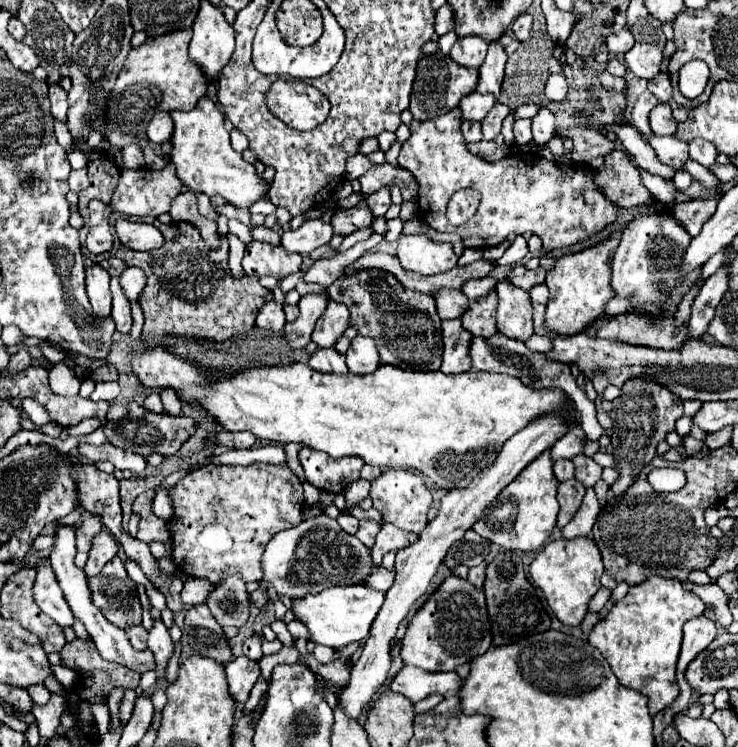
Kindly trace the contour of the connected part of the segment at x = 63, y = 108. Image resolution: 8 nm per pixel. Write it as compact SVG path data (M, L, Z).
M50 84L50 110L52 110L52 116L58 118L60 122L66 122L66 112L68 112L68 102L66 102L66 92L58 86L58 84Z

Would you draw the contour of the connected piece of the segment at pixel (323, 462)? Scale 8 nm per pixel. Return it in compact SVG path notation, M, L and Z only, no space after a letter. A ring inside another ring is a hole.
M302 446L298 452L300 462L306 472L306 480L324 492L340 492L348 484L360 478L360 468L364 466L362 458L330 458L318 450Z

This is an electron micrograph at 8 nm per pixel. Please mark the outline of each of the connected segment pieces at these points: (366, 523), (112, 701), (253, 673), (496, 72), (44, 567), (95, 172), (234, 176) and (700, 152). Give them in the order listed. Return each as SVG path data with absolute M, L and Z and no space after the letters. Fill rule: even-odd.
M360 520L360 528L356 532L356 538L362 540L368 548L372 548L374 546L374 538L376 538L380 526L382 524L380 522L374 522L374 520Z
M112 690L110 696L108 696L108 708L112 712L112 726L110 726L110 730L114 730L118 726L118 708L120 708L122 694L124 694L124 690Z
M238 656L238 658L232 658L232 660L226 664L224 670L226 670L226 676L228 676L230 696L232 696L236 702L246 702L252 686L254 686L256 680L258 680L258 674L260 674L258 662L250 660L250 658L246 658L246 656Z
M492 42L486 54L486 60L480 66L480 80L478 80L478 92L486 94L500 94L500 84L504 78L504 64L506 64L508 56L504 52L504 46L500 42Z
M40 558L36 566L36 580L34 580L32 592L40 610L48 614L58 626L62 628L72 626L72 620L74 620L72 610L62 594L62 588L58 586L58 580L54 576L54 570L48 558Z
M94 152L88 154L88 178L90 186L84 192L80 192L80 202L78 202L78 212L84 218L88 218L88 202L92 198L110 204L114 186L118 186L120 168L114 166L104 152Z
M204 96L194 110L172 110L170 118L174 120L174 132L170 138L170 160L174 162L176 174L184 182L184 186L188 186L192 192L224 196L230 204L238 208L250 208L256 200L268 194L268 182L256 174L254 166L248 164L242 154L232 150L226 120L208 96Z
M690 140L690 158L692 160L696 160L696 162L700 162L702 166L712 166L712 164L716 164L716 156L718 156L718 152L716 152L716 148L710 144L710 142L706 142L706 140Z

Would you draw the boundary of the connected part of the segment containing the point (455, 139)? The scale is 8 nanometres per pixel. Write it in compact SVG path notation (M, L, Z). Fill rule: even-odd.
M458 108L446 112L444 116L438 116L434 120L426 120L426 122L412 120L410 138L406 142L402 142L402 148L400 148L398 164L402 168L410 170L420 186L418 218L424 220L430 228L434 228L438 232L452 232L452 224L446 220L446 204L454 192L464 190L464 188L478 190L482 194L482 202L480 202L480 208L476 210L474 218L468 220L466 224L458 226L456 232L462 236L464 246L478 248L478 250L498 246L508 236L536 234L538 238L542 238L542 244L544 244L542 250L552 252L552 250L558 250L558 248L564 248L570 244L578 244L578 242L590 238L592 234L598 234L600 230L604 230L608 224L612 224L618 218L618 208L614 206L614 202L610 202L602 194L602 190L598 190L598 186L594 186L594 170L588 164L580 164L580 168L574 168L574 166L562 168L558 162L548 162L540 154L534 154L534 156L510 154L498 162L488 162L466 150L466 140L460 132L460 124L462 124L462 114Z

